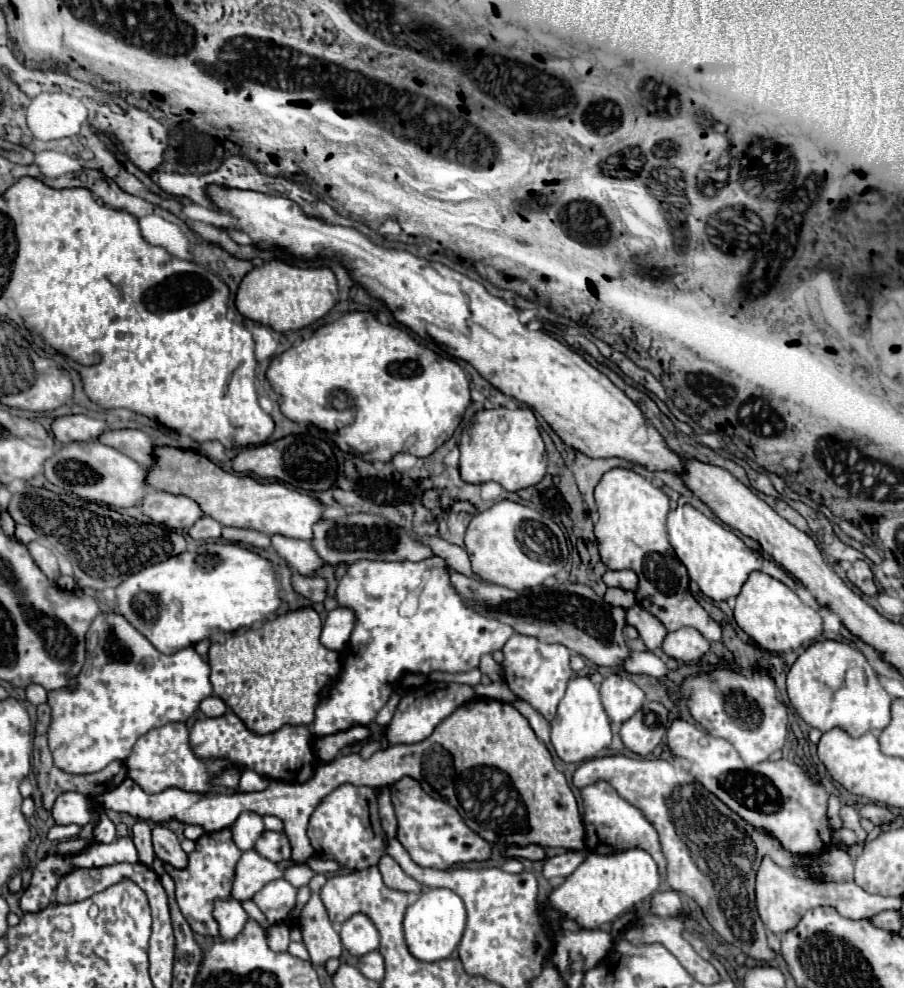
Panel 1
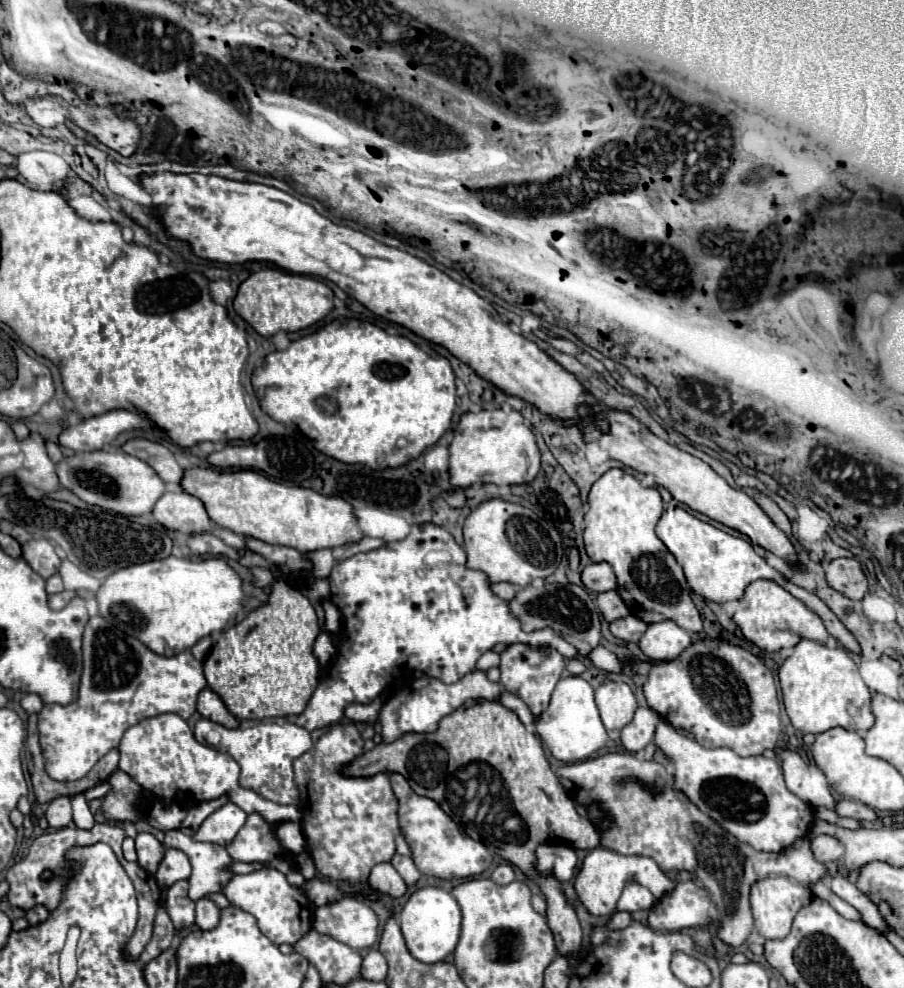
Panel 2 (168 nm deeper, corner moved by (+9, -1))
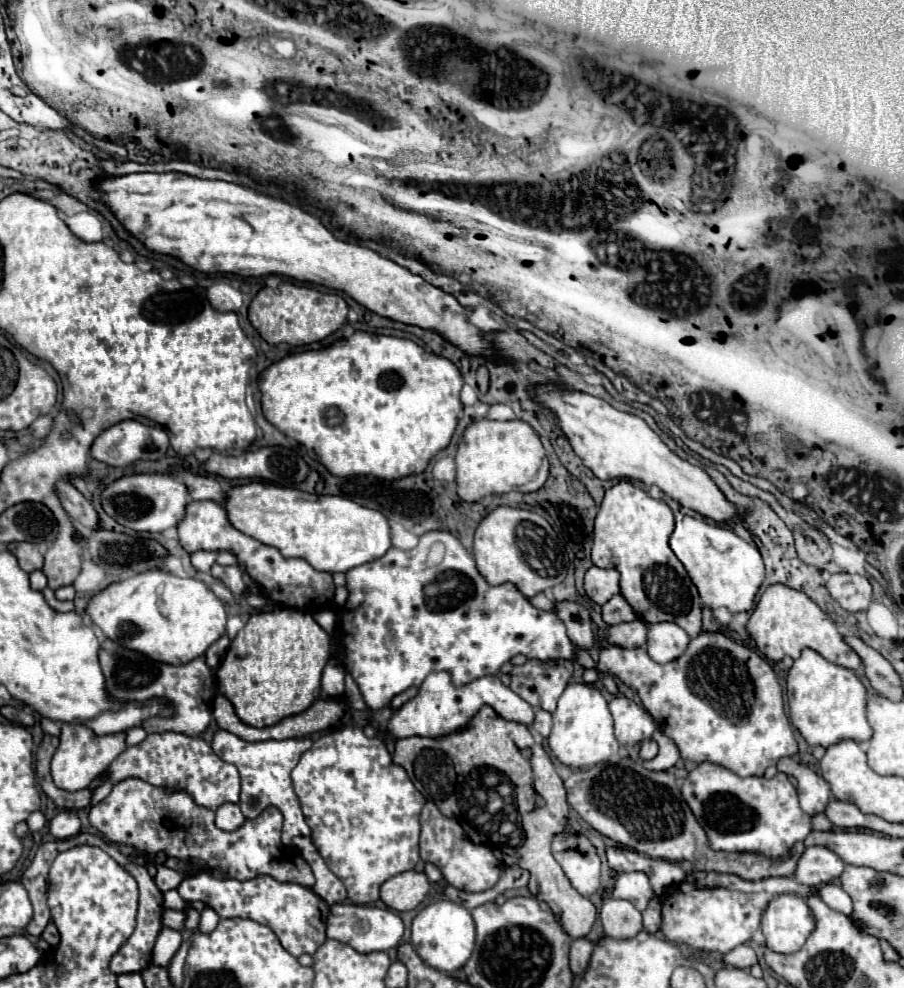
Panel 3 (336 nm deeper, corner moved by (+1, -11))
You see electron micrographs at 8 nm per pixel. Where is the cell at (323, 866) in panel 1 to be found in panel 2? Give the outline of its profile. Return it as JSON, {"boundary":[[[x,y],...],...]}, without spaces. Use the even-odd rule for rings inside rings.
{"boundary":[[[235,861],[230,865],[229,869],[235,874],[247,874],[263,867],[265,865],[261,863],[241,863]]]}

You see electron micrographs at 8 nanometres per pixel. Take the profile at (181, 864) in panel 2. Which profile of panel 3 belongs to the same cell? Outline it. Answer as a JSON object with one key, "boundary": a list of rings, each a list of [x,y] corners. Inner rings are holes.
{"boundary":[[[199,871],[197,875],[187,875],[179,883],[177,891],[185,901],[205,901],[221,917],[243,917],[271,927],[285,951],[289,951],[293,957],[299,957],[301,953],[313,955],[317,947],[327,939],[325,923],[329,917],[329,905],[311,889],[297,883],[281,883],[267,875],[259,875],[247,881],[215,879]]]}

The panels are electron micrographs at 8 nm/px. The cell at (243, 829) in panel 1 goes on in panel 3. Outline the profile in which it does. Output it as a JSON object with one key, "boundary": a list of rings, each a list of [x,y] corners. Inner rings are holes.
{"boundary":[[[225,803],[215,811],[215,825],[221,831],[237,831],[237,827],[241,827],[241,823],[245,823],[245,817],[243,817],[239,805]]]}

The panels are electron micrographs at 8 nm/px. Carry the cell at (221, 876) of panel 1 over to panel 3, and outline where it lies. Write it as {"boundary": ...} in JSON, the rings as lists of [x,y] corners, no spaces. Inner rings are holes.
{"boundary":[[[165,909],[163,911],[163,925],[183,931],[185,929],[185,919],[187,919],[187,909],[181,911],[173,911],[173,909]]]}

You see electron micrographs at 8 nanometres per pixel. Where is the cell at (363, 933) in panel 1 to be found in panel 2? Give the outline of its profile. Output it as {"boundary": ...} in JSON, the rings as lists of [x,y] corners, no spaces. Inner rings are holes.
{"boundary":[[[341,897],[315,911],[313,929],[353,949],[369,949],[379,937],[379,919],[363,899]]]}

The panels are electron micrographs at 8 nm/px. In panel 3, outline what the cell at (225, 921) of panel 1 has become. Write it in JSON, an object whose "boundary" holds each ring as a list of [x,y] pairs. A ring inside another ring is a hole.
{"boundary":[[[211,907],[203,909],[203,913],[201,913],[201,921],[199,921],[199,929],[201,929],[201,933],[209,933],[209,931],[213,931],[213,927],[217,927],[219,919],[221,919],[221,917],[219,917]]]}

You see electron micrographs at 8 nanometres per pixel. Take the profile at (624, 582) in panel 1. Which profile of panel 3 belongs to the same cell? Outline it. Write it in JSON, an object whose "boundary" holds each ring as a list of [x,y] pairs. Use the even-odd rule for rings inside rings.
{"boundary":[[[591,567],[585,573],[585,593],[591,601],[603,605],[619,593],[619,575],[613,569]]]}

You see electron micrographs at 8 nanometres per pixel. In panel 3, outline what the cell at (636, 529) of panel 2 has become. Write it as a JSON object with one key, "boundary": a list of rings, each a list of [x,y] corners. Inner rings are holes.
{"boundary":[[[623,479],[605,493],[605,499],[599,507],[592,535],[591,560],[597,567],[613,567],[621,573],[621,595],[633,607],[641,621],[645,623],[671,621],[683,627],[689,637],[693,637],[701,633],[701,601],[697,587],[691,583],[685,567],[681,565],[681,561],[675,557],[667,543],[671,531],[673,531],[671,507],[665,501],[651,499],[645,491]]]}

